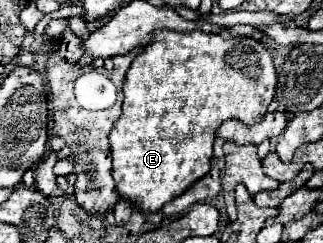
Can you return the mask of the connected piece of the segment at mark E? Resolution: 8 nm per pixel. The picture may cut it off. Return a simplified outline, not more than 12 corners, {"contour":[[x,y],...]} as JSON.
{"contour":[[153,33],[109,133],[121,197],[159,211],[225,119],[275,93],[261,41]]}

